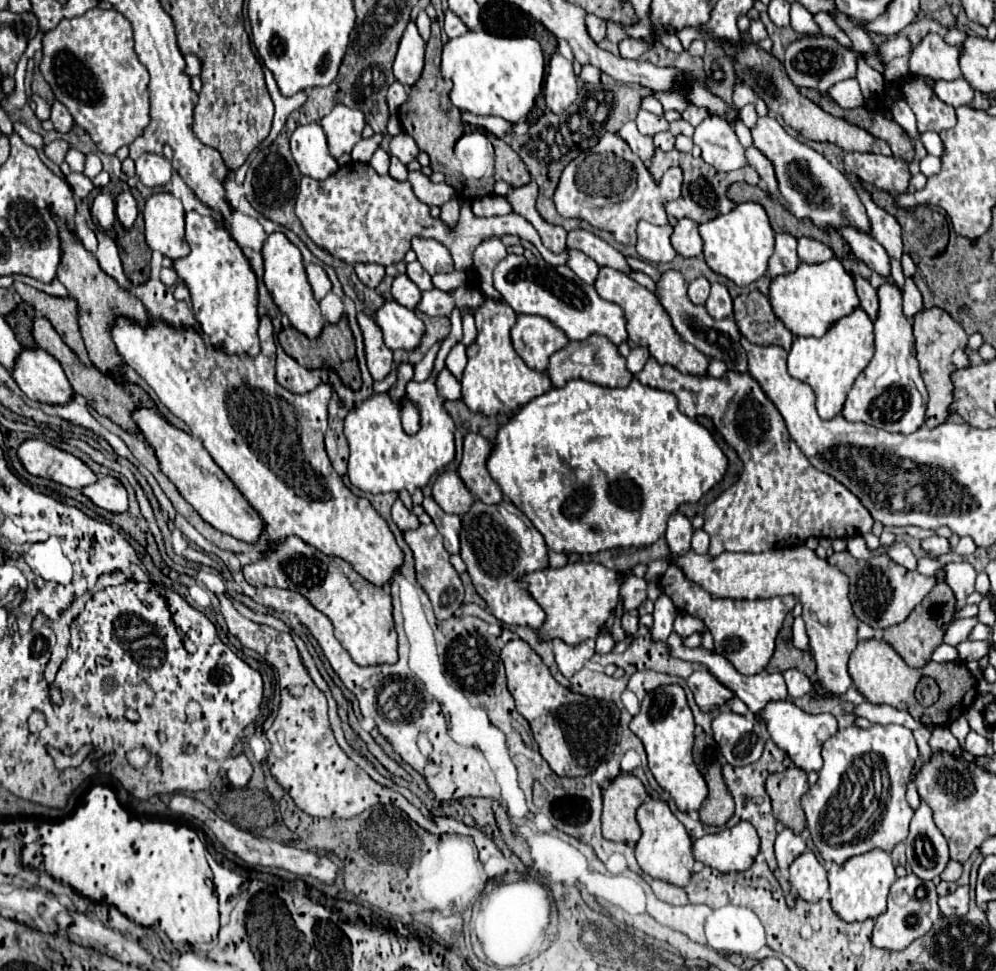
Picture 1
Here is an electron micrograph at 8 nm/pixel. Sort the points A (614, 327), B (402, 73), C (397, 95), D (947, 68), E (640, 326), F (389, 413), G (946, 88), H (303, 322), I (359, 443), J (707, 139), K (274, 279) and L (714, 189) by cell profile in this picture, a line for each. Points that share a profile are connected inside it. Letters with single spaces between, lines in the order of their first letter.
A
B
C
D
E
F I
G
H K
J
L

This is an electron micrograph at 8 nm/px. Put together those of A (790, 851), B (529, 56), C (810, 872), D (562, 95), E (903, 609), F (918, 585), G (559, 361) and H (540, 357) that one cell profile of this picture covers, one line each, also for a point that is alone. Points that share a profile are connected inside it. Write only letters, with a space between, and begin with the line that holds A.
A
B
C
D
E F
G
H

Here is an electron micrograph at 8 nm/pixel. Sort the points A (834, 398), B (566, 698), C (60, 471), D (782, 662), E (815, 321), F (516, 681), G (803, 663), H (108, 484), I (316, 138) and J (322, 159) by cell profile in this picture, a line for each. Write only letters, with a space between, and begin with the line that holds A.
A
B F
C
D G
E
H
I J

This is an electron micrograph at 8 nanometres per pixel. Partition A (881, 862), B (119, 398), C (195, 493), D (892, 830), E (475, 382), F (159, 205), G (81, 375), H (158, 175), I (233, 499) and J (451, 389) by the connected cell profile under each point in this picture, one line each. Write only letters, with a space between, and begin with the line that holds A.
A
B G
C I
D
E
F
H
J

